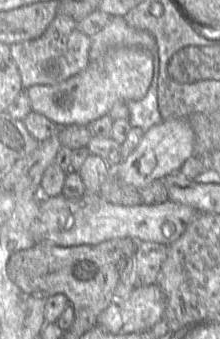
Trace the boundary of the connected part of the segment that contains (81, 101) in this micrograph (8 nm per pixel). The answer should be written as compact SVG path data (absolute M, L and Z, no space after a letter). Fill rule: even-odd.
M133 47L110 48L104 55L91 61L78 74L56 85L34 85L24 91L30 98L32 111L44 115L60 126L79 124L89 126L96 119L109 113L118 101L141 100L151 85L153 79L153 56L149 51Z

